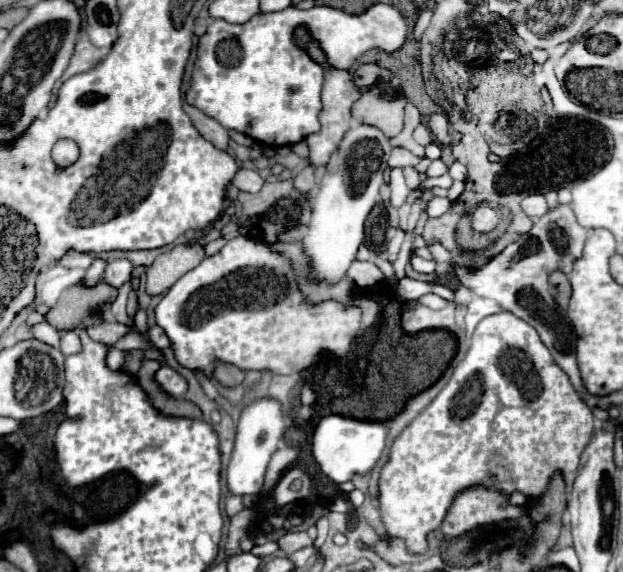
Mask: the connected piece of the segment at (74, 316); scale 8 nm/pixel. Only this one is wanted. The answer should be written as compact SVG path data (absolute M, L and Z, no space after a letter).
M99 281L93 287L85 287L83 283L77 283L63 291L57 305L51 307L45 319L57 329L77 329L85 313L107 311L109 305L115 301L115 297L117 297L117 289L111 287L109 283Z

